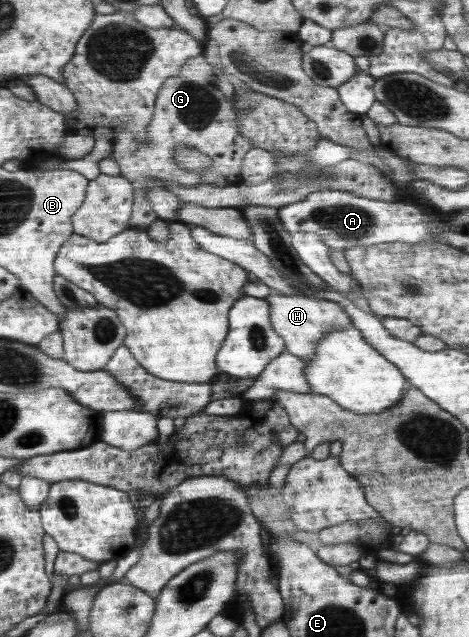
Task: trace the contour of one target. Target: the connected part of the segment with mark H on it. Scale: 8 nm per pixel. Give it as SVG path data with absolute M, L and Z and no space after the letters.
M270 294L264 298L271 308L271 326L285 340L285 350L311 362L315 358L315 348L319 340L329 334L329 330L342 330L352 327L349 314L345 313L336 302L315 299L313 296Z

